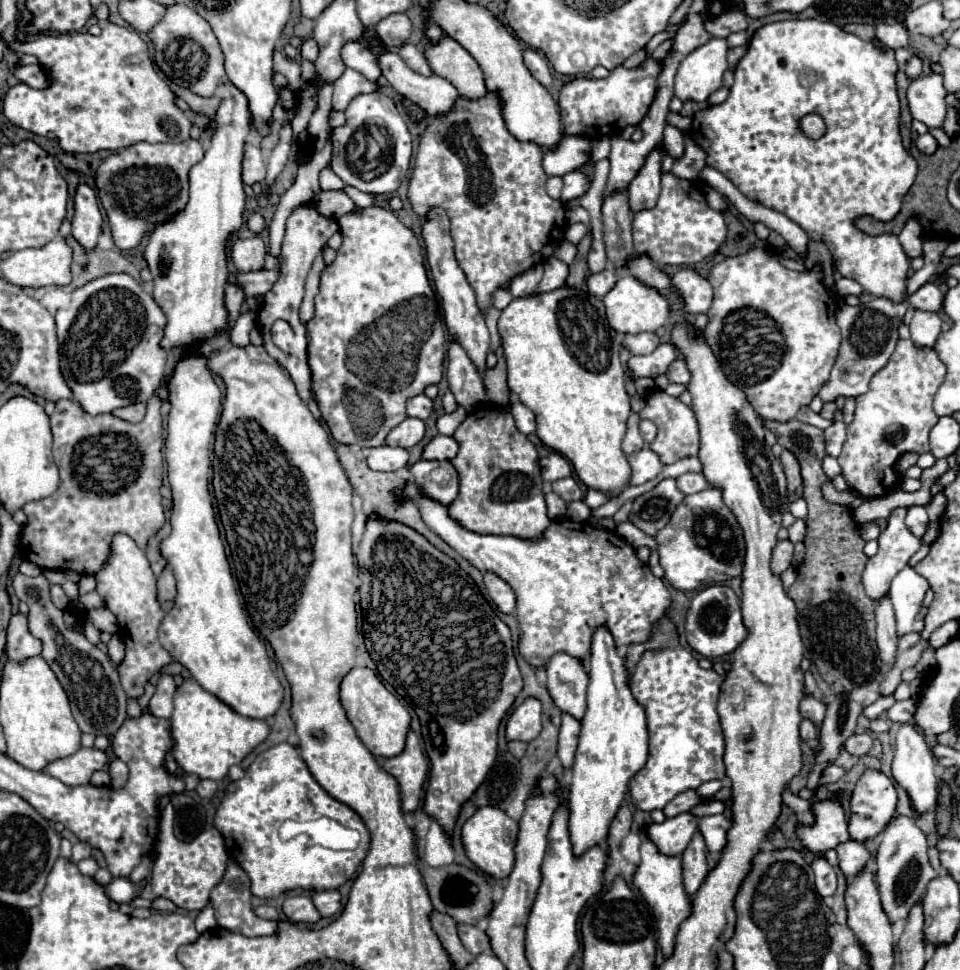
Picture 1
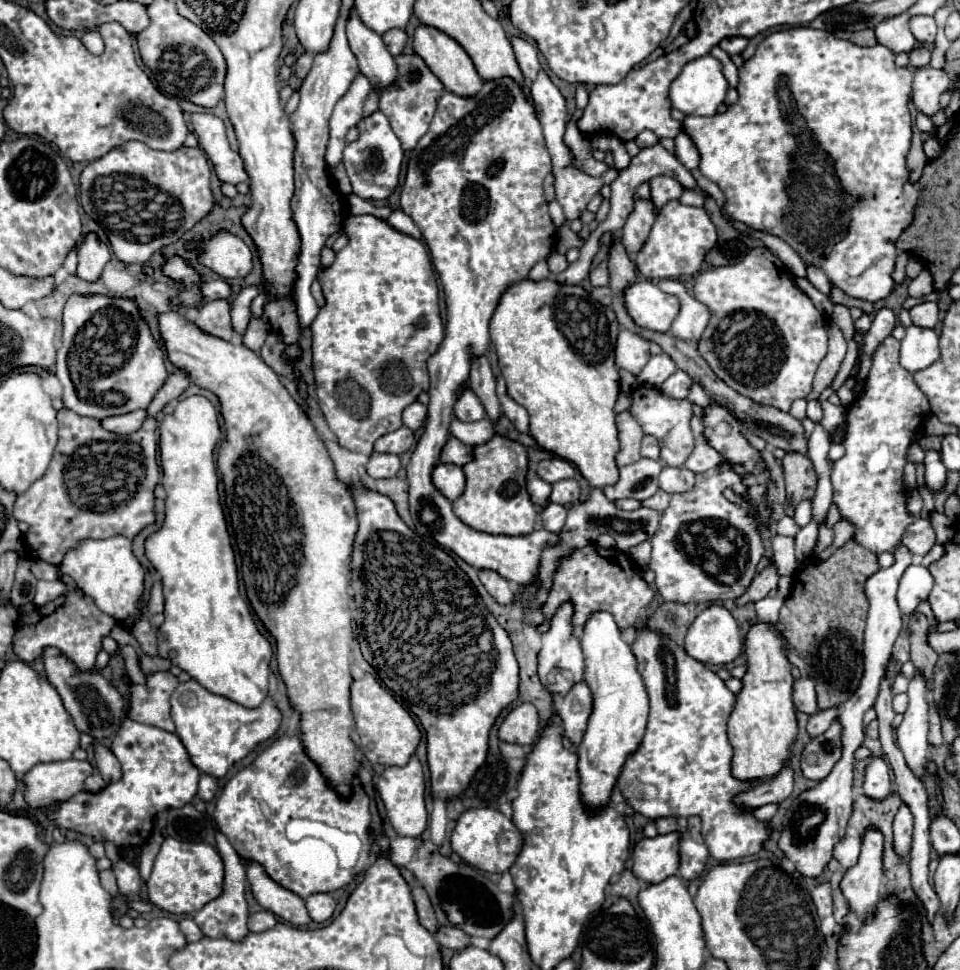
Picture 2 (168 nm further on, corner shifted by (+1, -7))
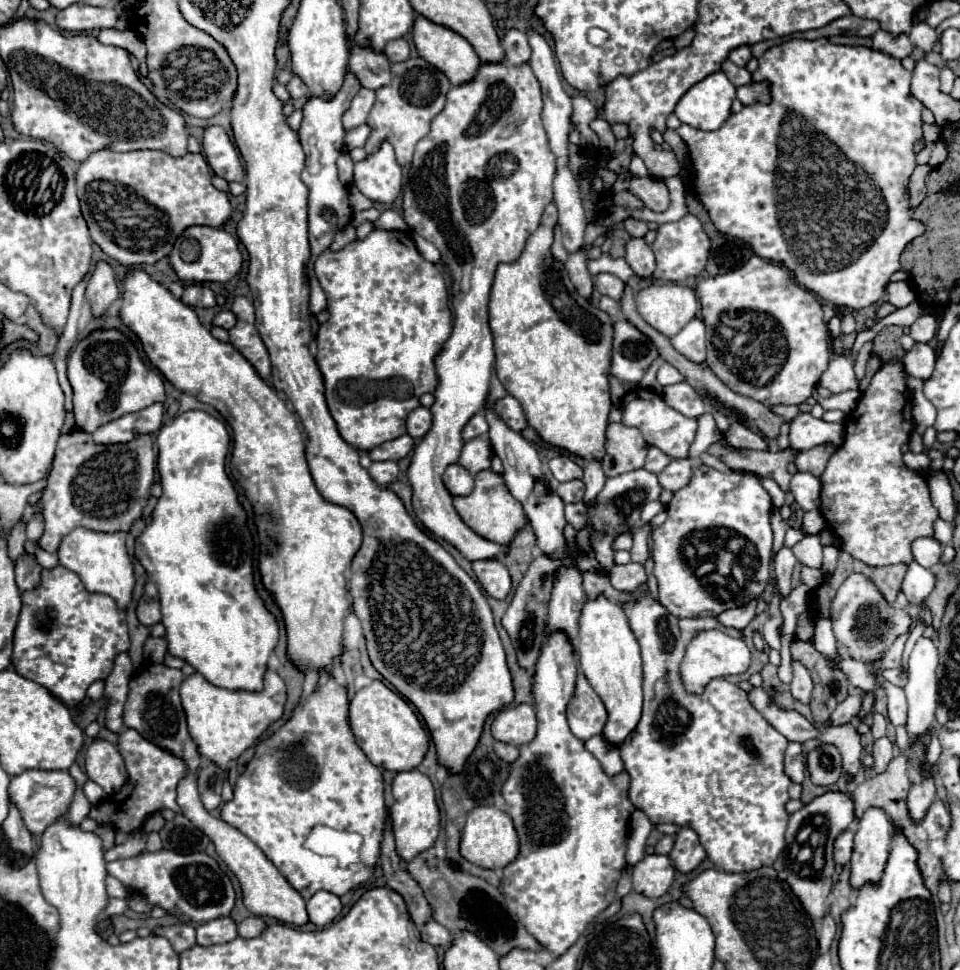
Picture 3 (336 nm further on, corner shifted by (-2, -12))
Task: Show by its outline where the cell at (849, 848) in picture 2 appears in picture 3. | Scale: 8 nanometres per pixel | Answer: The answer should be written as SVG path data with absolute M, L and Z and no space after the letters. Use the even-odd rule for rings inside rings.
M846 830L834 842L834 862L842 864L842 866L850 864L852 850L854 850L854 834L850 830Z

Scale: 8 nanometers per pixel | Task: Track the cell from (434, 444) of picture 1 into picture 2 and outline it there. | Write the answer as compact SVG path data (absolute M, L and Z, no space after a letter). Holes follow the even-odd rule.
M449 437L447 445L443 447L443 453L441 453L441 461L443 463L453 463L453 465L467 465L469 461L473 459L473 447L461 443L459 439L455 437Z

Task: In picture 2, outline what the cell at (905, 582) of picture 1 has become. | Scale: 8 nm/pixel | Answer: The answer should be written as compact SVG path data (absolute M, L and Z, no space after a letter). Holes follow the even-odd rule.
M913 563L905 569L901 581L899 581L899 591L897 591L897 601L899 609L903 615L911 615L915 607L927 599L929 591L933 587L933 577L927 567Z

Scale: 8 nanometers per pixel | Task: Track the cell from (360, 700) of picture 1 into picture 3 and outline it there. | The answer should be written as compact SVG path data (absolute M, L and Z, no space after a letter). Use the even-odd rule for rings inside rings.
M374 680L370 686L354 694L348 720L358 746L364 750L374 766L392 772L412 770L422 762L424 754L428 752L428 736L418 716L400 694L384 686L380 680Z

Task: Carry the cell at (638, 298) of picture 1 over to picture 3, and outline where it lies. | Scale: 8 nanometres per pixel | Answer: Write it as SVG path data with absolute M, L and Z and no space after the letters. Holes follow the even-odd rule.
M650 284L636 296L640 316L664 336L674 336L698 312L698 296L688 286Z

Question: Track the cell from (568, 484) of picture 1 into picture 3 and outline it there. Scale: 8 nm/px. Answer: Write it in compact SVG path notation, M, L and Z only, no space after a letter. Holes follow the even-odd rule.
M570 480L570 482L558 482L554 486L556 494L566 502L582 502L584 496L584 482L582 480Z

